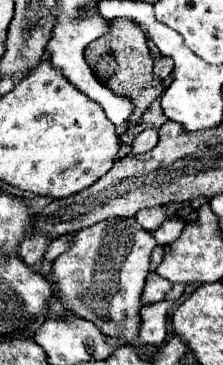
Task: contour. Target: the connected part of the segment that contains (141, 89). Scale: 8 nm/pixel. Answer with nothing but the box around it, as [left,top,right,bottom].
[85,19,163,129]

